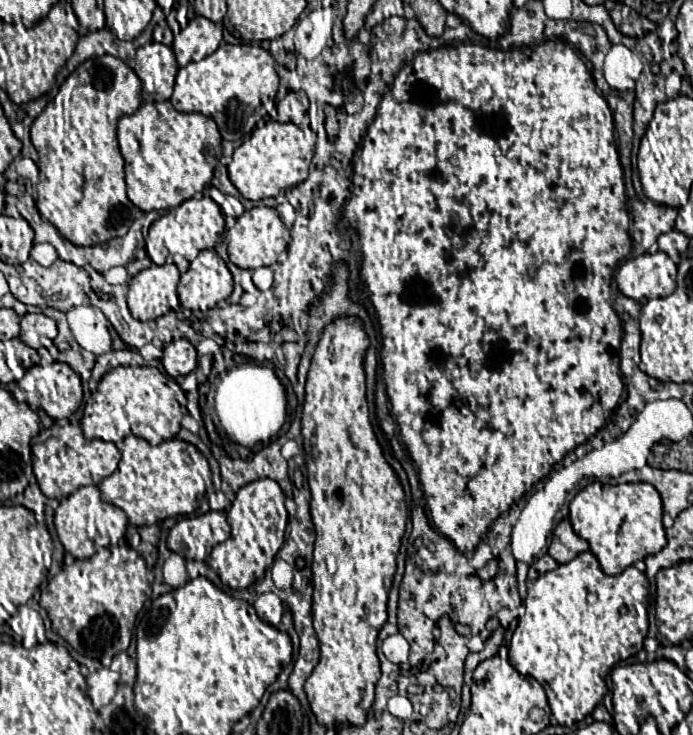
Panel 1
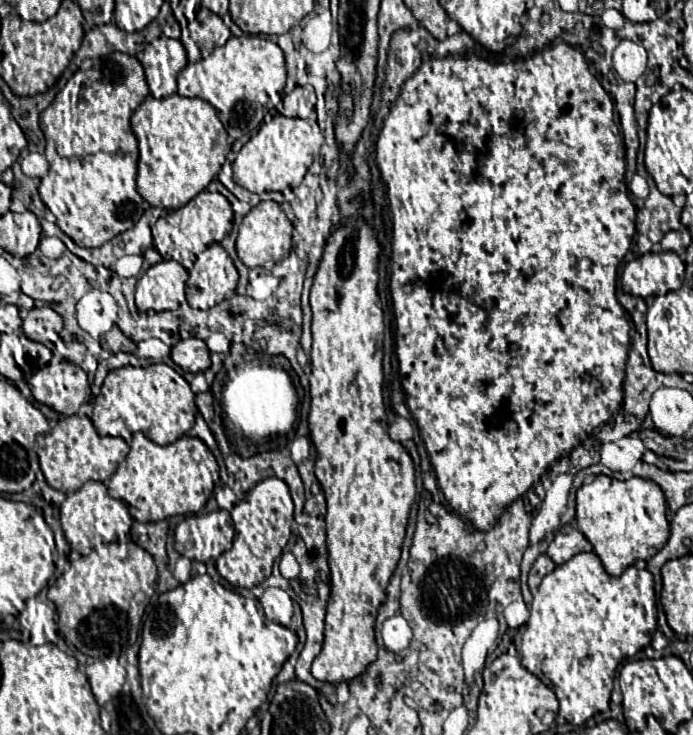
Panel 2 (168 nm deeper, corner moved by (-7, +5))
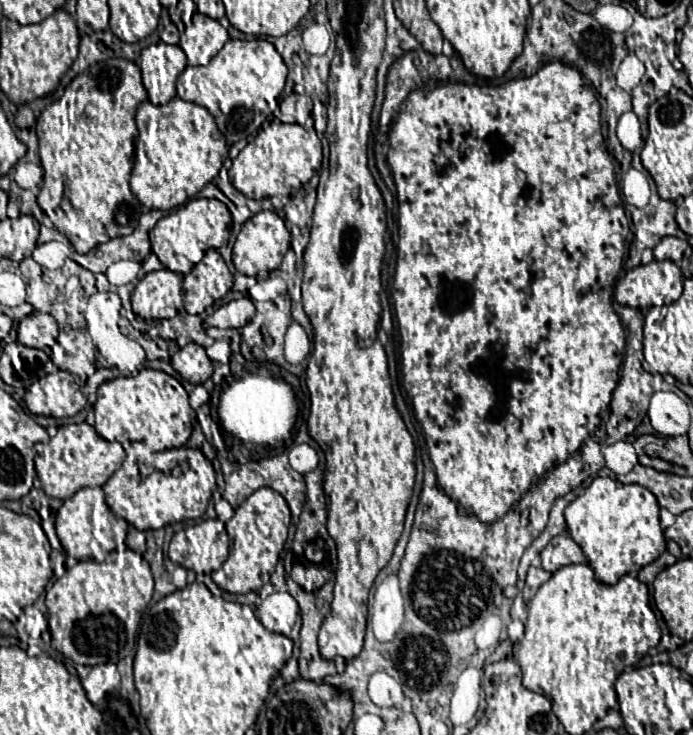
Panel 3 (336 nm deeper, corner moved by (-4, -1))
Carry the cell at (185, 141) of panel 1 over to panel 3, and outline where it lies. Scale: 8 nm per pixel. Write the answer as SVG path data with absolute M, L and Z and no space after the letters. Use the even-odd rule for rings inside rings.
M173 98L163 106L155 106L147 100L137 108L135 124L139 142L131 174L131 192L143 206L173 210L195 198L221 170L227 156L227 142L213 116L199 104Z

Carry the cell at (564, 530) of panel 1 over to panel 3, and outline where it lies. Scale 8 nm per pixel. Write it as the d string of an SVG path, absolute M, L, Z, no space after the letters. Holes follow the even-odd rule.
M569 534L555 536L541 552L541 568L547 572L557 572L559 568L563 568L567 564L577 564L577 562L585 562L585 560L587 558L585 558L583 550L575 544L575 540Z

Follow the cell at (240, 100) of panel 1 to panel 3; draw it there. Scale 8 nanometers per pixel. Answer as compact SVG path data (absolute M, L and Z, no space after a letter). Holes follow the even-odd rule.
M227 40L225 48L221 48L221 52L219 52L207 66L187 66L187 68L179 74L179 78L177 78L177 96L179 96L181 100L185 100L185 102L193 102L193 104L205 106L205 108L213 114L213 118L215 118L215 122L217 122L221 134L227 138L227 144L233 144L233 142L237 142L237 140L243 140L243 138L251 136L251 134L257 134L259 126L261 126L263 120L265 120L265 114L263 114L263 112L273 112L279 107L278 99L284 89L287 74L288 68L285 65L281 54L275 50L275 46L273 46L271 42L267 42L267 40Z

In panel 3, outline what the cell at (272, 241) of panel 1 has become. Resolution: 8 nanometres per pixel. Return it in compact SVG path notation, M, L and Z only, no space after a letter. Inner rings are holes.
M263 210L243 224L243 228L237 236L237 242L233 246L233 264L235 264L237 272L241 272L245 276L255 276L259 270L275 270L275 268L279 268L281 258L287 252L289 244L291 244L291 234L289 234L283 218L279 218L277 212L273 212L273 210Z

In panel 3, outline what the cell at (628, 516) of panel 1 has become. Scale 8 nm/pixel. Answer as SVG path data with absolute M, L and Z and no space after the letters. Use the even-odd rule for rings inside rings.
M595 478L593 484L565 508L565 520L567 520L567 532L581 546L589 566L595 570L595 578L603 584L617 584L621 576L637 572L641 570L641 566L651 564L667 548L665 536L659 524L657 498L639 484L621 484L611 478Z

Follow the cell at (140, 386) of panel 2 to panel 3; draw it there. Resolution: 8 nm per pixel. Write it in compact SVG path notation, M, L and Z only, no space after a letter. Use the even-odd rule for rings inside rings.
M143 368L137 376L107 380L97 390L95 430L105 440L119 440L124 448L135 441L143 442L153 452L179 448L189 440L193 430L191 420L189 394L179 380L159 370Z

